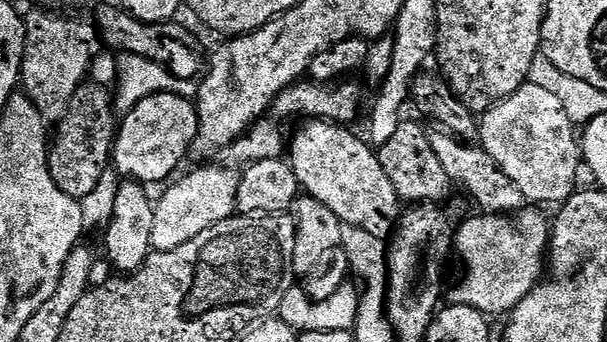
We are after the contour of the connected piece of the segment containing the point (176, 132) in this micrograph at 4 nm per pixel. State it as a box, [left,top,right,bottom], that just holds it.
[112,93,198,184]

